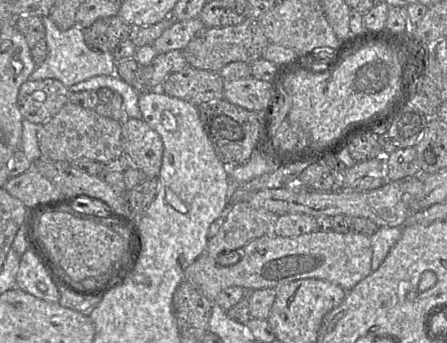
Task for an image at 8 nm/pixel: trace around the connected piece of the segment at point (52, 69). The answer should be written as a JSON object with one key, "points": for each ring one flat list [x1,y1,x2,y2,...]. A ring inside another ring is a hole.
{"points":[[50,16,42,17,45,26,45,40,48,45,48,56,46,60,35,67,29,80,44,80,47,78,57,79,67,88,99,75,110,75,115,73,116,61,111,52,95,52,90,49,83,36,83,27,75,24,68,30,60,30]]}

